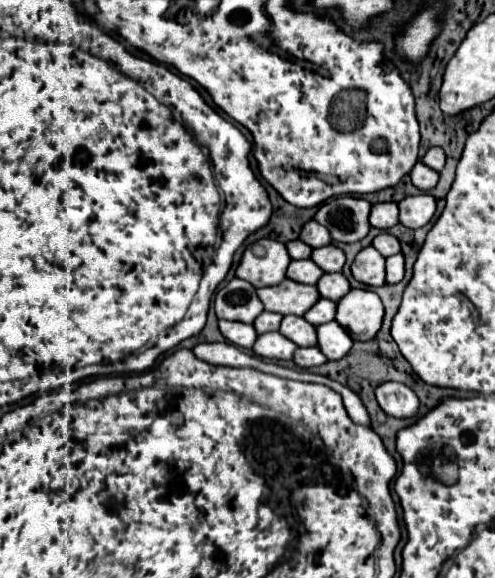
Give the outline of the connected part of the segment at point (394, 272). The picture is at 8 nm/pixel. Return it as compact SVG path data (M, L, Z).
M392 255L386 259L386 283L394 285L400 283L404 277L404 255Z

